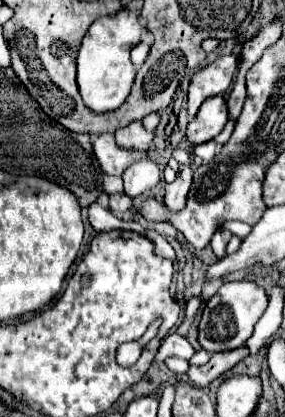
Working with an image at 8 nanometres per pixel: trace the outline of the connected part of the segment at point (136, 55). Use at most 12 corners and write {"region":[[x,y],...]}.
{"region":[[147,33],[133,47],[131,61],[141,67],[149,55],[153,37]]}

